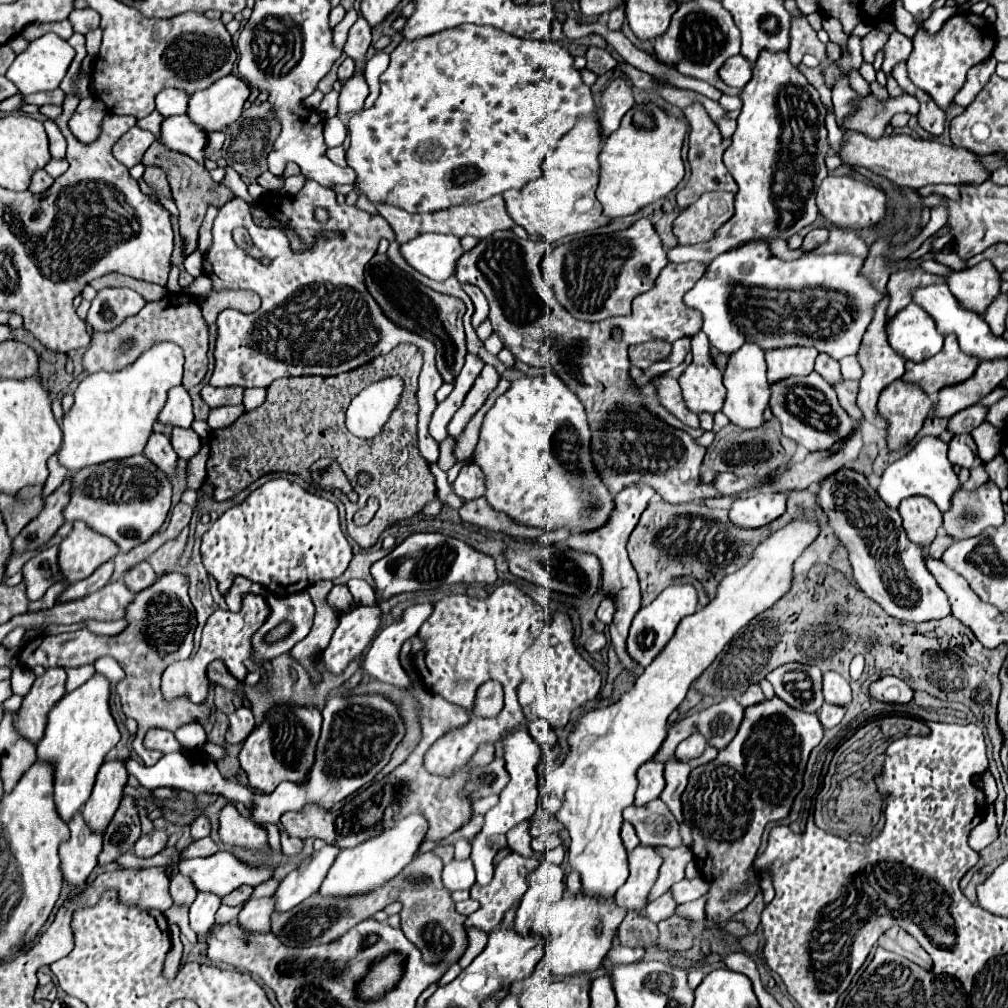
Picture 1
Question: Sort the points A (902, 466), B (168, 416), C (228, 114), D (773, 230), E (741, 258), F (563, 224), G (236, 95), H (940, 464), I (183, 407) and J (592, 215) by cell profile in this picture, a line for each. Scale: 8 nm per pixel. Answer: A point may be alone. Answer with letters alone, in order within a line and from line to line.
A H
B I
C G
D
E
F J

